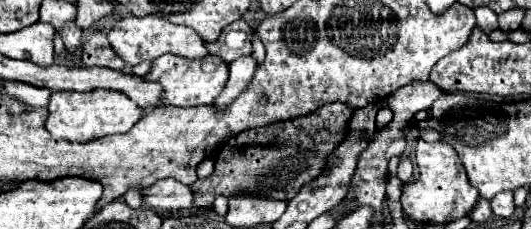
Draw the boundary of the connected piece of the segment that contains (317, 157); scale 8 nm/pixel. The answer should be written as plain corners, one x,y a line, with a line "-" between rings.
333,102
321,106
313,114
237,134
227,142
227,156
225,150
217,154
213,176
207,180
197,180
191,186
195,192
195,206
207,208
213,204
215,194
231,196
239,192
291,200
305,182
313,180
321,172
327,154
333,150
333,146
337,146
339,140
343,140
351,114
353,110
347,104

